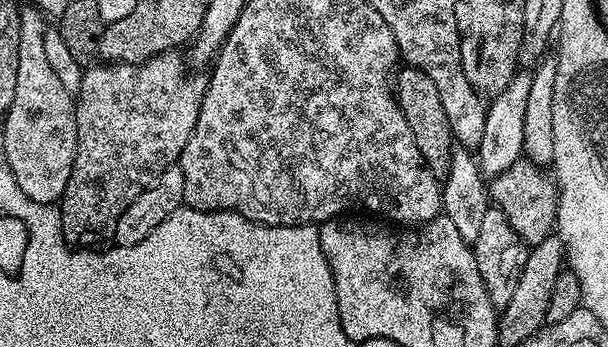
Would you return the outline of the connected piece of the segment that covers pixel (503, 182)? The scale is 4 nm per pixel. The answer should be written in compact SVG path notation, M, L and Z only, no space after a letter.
M524 158L517 160L513 166L492 177L488 195L496 208L507 214L507 222L511 222L515 234L519 234L526 244L532 246L554 235L557 226L557 181L542 165Z

